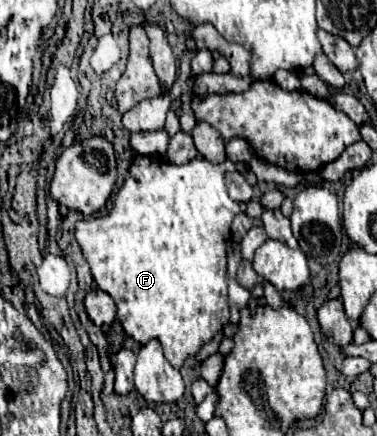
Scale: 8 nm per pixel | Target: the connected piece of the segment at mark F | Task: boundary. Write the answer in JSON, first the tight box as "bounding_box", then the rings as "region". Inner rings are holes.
{"bounding_box":[74,154,240,370],"region":[[[138,154],[116,192],[112,210],[104,216],[76,222],[74,238],[90,266],[94,282],[116,302],[118,320],[126,336],[140,346],[158,338],[166,360],[176,370],[184,366],[186,358],[196,356],[230,318],[226,248],[230,244],[230,224],[240,212],[240,204],[226,192],[226,170],[236,170],[236,166],[230,160],[212,164],[204,158],[194,158],[188,164],[174,166],[170,162]]]}

